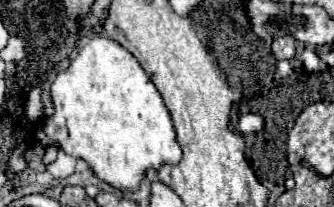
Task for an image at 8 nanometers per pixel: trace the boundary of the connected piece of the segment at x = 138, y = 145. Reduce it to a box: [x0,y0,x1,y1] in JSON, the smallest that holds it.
[36,37,182,191]

